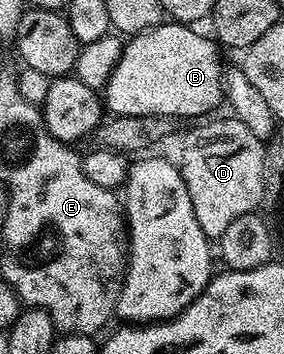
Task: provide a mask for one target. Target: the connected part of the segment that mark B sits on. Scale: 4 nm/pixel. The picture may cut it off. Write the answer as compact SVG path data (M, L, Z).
M175 20L165 21L163 24L156 26L153 30L148 30L144 34L137 34L129 37L124 44L124 51L122 56L118 60L118 64L114 68L114 72L110 76L108 85L104 87L102 91L103 101L106 103L107 109L111 111L113 115L121 114L122 116L146 116L147 114L161 114L167 118L173 120L181 120L180 118L196 118L192 120L200 120L208 114L216 105L225 101L224 96L224 72L226 69L225 63L220 63L220 53L222 53L221 47L217 45L215 41L207 33L199 34L199 29L193 28L188 24L181 24Z

